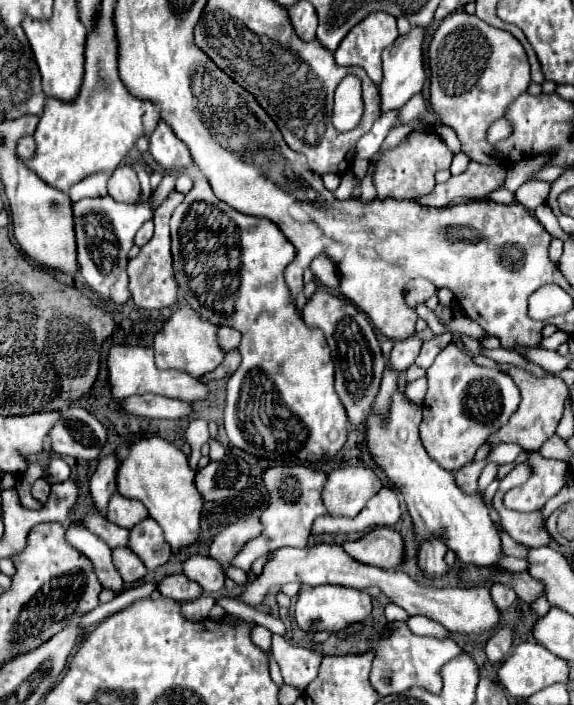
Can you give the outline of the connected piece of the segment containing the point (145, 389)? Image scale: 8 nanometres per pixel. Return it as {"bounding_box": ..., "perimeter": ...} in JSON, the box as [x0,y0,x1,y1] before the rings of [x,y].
{"bounding_box":[107,345,207,401],"perimeter":[[[111,345],[107,355],[107,371],[109,371],[109,391],[113,399],[123,399],[131,395],[155,393],[163,397],[175,397],[181,401],[199,401],[207,397],[207,387],[199,383],[197,377],[177,369],[157,369],[153,361],[151,347],[131,347],[131,345]]]}

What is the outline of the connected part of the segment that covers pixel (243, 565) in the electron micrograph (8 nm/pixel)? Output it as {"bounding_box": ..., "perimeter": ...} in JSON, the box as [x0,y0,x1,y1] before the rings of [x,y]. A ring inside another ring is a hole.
{"bounding_box":[231,465,329,571],"perimeter":[[[303,465],[271,467],[271,469],[267,469],[265,475],[263,475],[263,483],[265,485],[275,485],[275,491],[273,491],[273,499],[269,501],[269,509],[261,517],[263,533],[259,537],[255,537],[255,539],[249,539],[241,547],[241,551],[231,561],[231,567],[239,567],[243,571],[249,571],[251,563],[257,557],[267,555],[267,551],[273,549],[273,547],[281,547],[281,545],[303,547],[303,545],[307,545],[307,537],[309,537],[309,531],[311,531],[311,523],[317,517],[329,513],[325,509],[325,505],[323,505],[323,499],[321,499],[321,491],[323,491],[325,479],[327,479],[325,473],[307,469]]]}

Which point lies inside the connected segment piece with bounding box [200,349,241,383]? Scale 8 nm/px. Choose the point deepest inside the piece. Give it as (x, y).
(232, 360)

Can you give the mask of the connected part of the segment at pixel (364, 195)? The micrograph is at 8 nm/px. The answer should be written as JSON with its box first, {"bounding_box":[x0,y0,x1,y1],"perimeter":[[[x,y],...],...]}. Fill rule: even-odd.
{"bounding_box":[361,161,377,201],"perimeter":[[[370,161],[369,171],[365,175],[365,179],[361,181],[361,199],[371,201],[373,197],[377,197],[375,187],[373,187],[373,169],[375,169],[374,161]]]}

